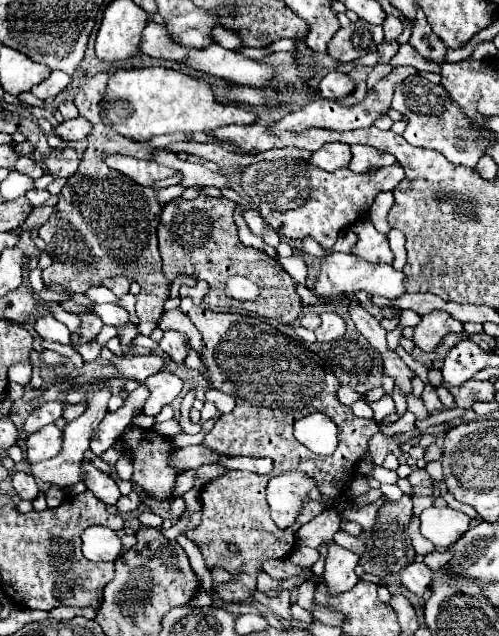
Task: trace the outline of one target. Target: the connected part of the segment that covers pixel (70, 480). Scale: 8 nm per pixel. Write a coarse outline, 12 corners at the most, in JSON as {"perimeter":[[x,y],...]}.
{"perimeter":[[78,385],[72,403],[86,411],[66,425],[62,451],[30,465],[60,487],[84,479],[82,455],[106,415],[108,389]]}

